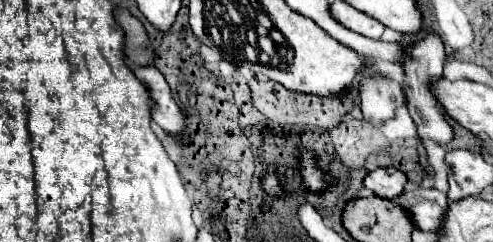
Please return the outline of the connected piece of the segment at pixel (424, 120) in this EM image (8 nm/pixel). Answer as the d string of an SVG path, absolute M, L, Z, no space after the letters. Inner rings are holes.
M427 32L425 38L417 40L415 44L411 44L407 48L405 60L403 60L403 72L405 72L405 80L403 80L403 94L407 100L407 108L409 114L413 118L413 122L417 124L419 130L419 138L421 140L433 140L435 144L449 144L453 138L453 130L445 120L443 110L437 106L435 96L429 92L429 84L431 80L443 76L443 60L445 60L445 50L443 50L443 42L439 38L437 32Z

